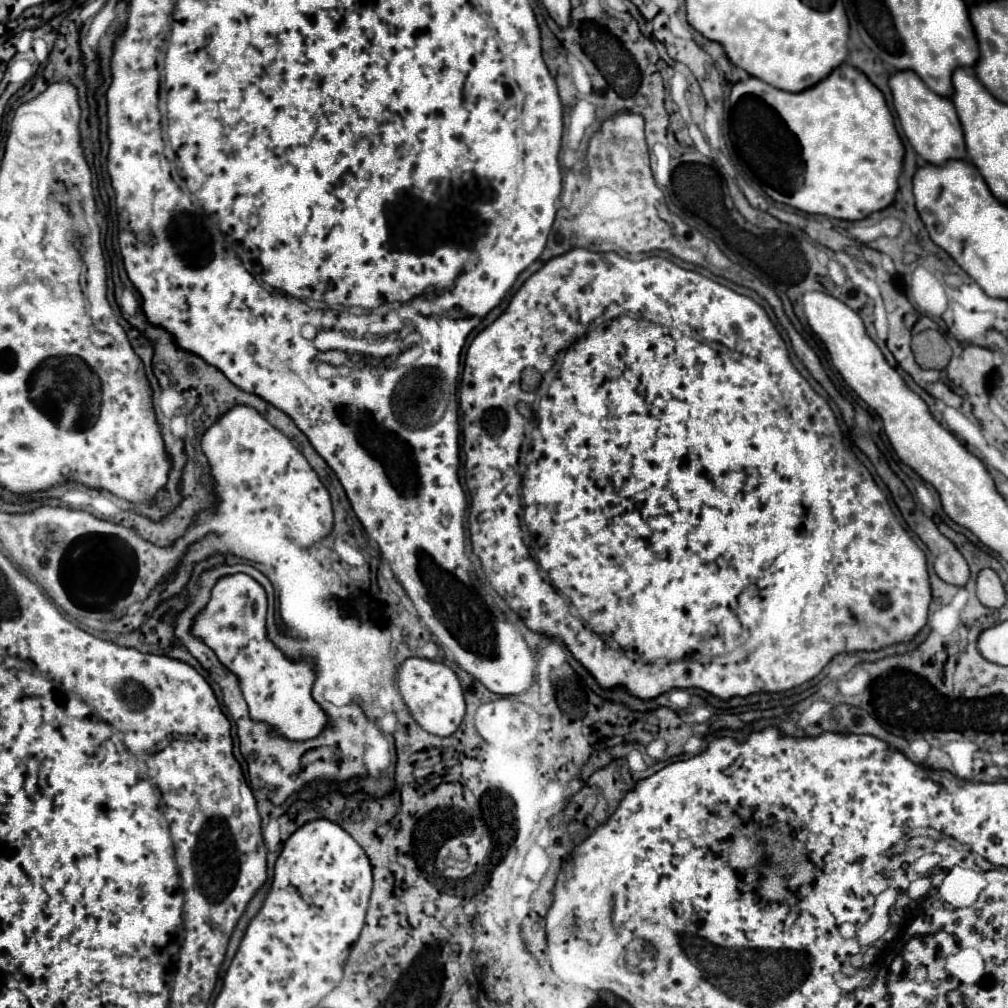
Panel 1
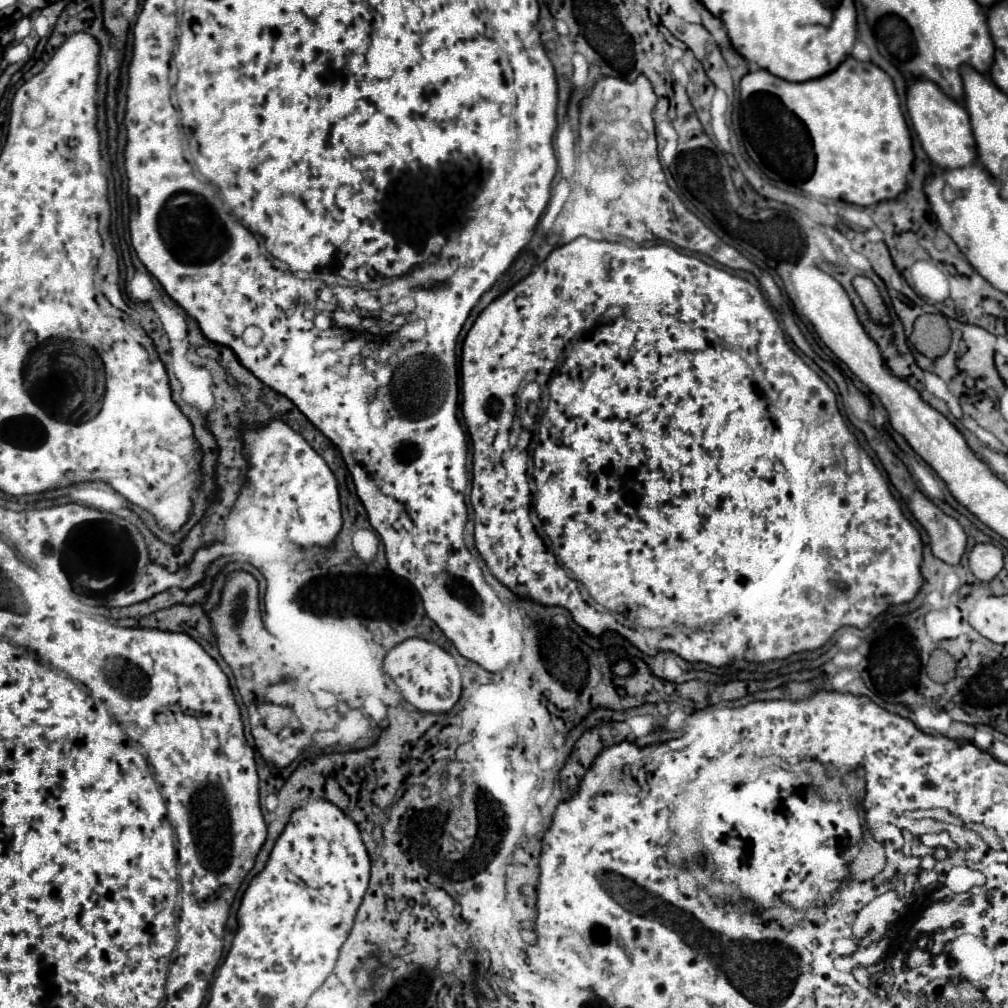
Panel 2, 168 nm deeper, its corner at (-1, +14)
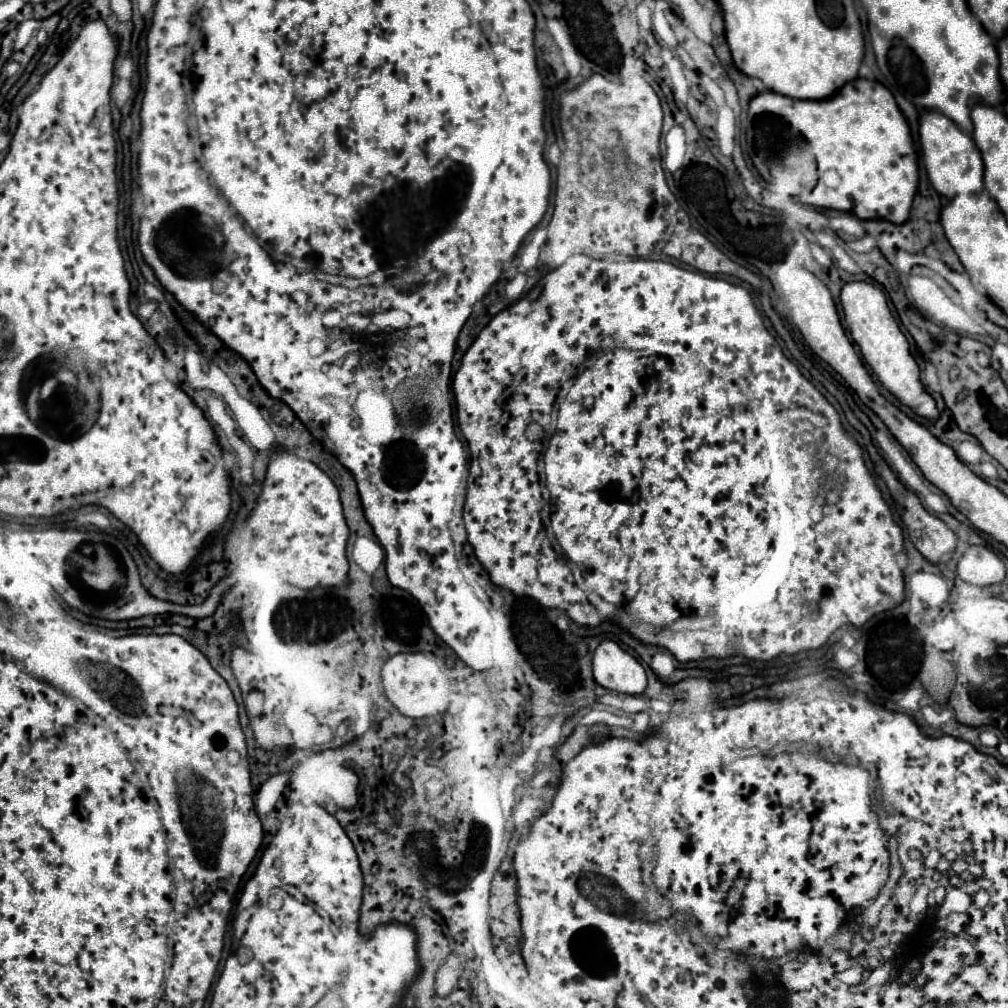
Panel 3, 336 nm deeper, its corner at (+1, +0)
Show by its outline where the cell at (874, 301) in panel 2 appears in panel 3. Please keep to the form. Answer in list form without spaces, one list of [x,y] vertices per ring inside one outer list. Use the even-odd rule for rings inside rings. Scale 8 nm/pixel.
[[[848,282],[840,290],[840,302],[852,340],[858,344],[864,362],[874,370],[880,384],[888,392],[892,392],[904,406],[912,408],[918,416],[928,420],[938,420],[940,412],[936,408],[936,402],[920,382],[920,368],[910,352],[906,336],[902,334],[896,318],[888,308],[884,292],[870,282]]]

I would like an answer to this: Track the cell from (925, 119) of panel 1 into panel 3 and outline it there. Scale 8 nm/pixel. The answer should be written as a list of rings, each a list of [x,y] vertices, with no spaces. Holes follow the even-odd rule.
[[[926,112],[920,120],[920,144],[924,154],[924,166],[934,190],[944,198],[958,194],[978,194],[984,188],[984,162],[972,136],[964,134],[950,118],[940,112]]]

